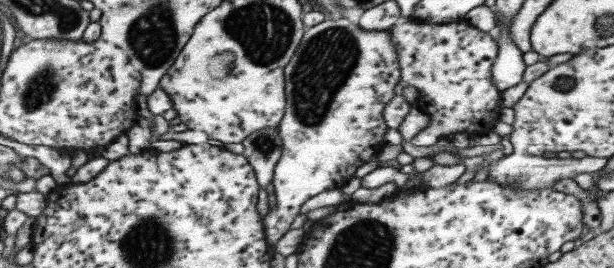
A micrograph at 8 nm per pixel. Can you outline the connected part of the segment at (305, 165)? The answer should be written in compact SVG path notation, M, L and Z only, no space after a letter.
M326 18L320 24L305 28L297 50L284 66L283 78L285 108L276 125L281 152L270 180L275 209L262 218L264 238L270 247L289 231L289 225L305 200L331 188L341 189L360 164L380 152L385 144L383 135L388 129L382 112L393 98L393 86L401 83L398 56L389 30L366 31L347 18Z

